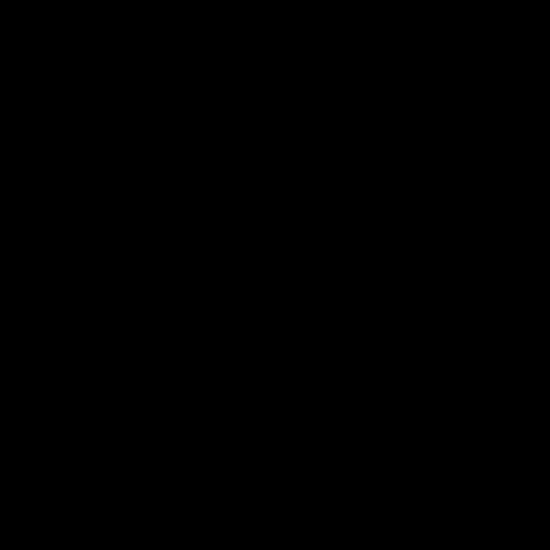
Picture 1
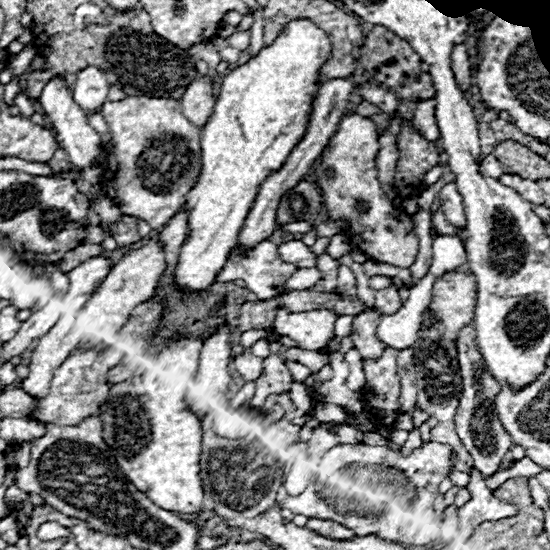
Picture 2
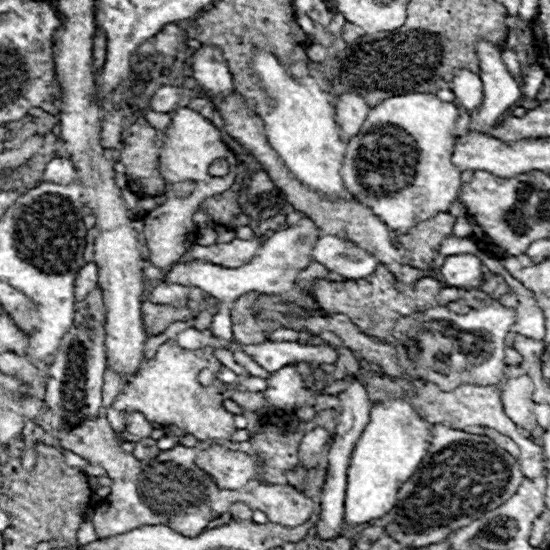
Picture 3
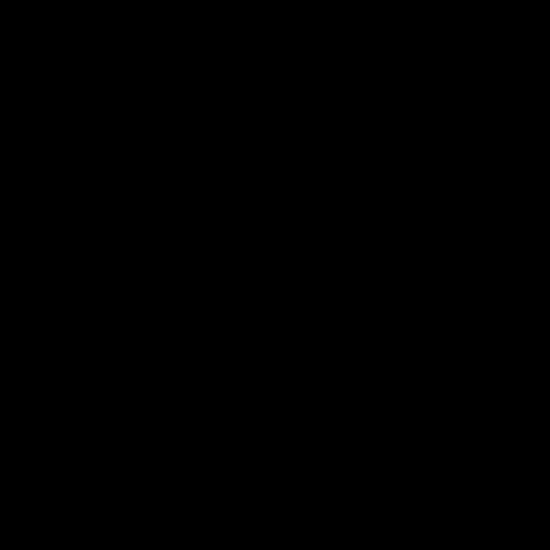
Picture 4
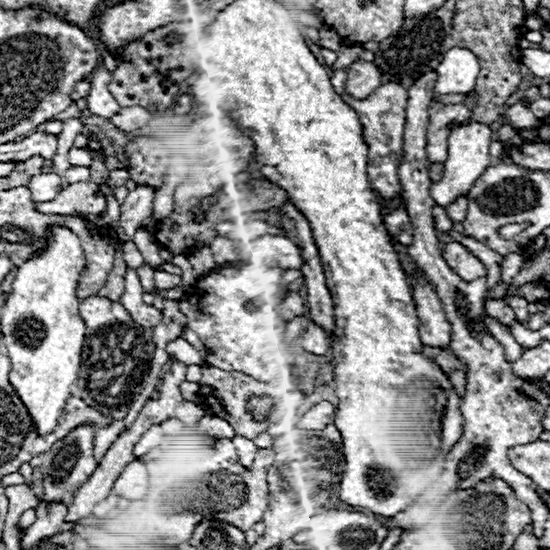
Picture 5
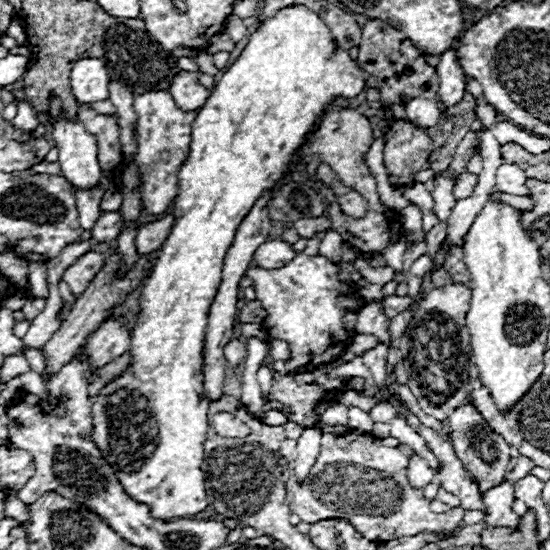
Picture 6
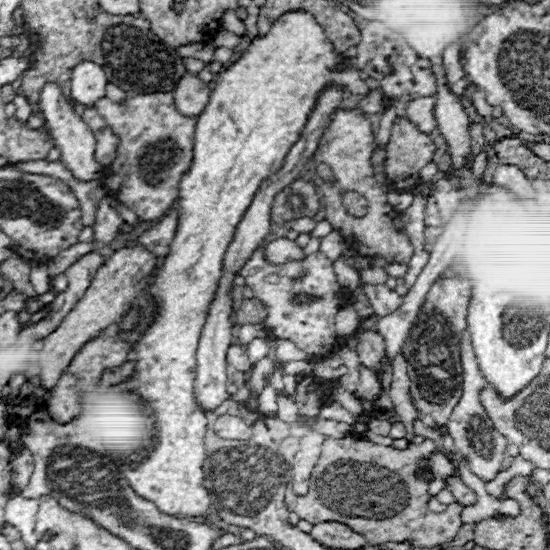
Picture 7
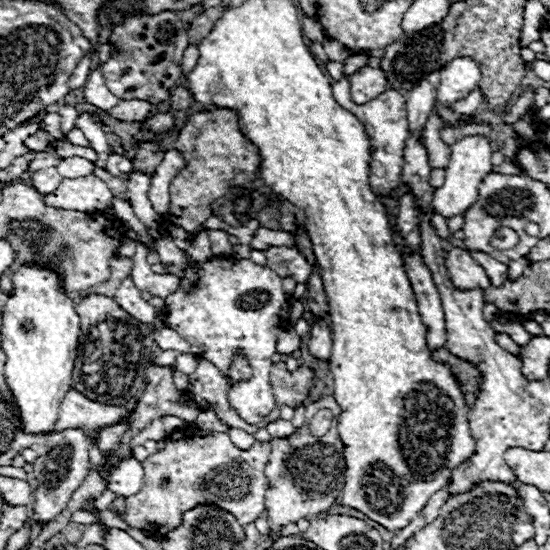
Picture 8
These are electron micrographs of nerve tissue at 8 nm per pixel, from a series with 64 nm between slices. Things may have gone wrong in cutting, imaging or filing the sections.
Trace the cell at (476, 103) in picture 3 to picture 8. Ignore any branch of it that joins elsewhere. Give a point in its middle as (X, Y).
(460, 76)

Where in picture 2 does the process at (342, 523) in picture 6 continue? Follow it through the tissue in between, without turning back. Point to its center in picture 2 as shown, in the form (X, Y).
(330, 530)

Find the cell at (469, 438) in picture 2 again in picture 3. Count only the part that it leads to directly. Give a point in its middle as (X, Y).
(73, 387)

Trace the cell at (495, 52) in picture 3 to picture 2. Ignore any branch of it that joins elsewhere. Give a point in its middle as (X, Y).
(71, 125)

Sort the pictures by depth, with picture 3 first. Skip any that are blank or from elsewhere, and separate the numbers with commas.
3, 2, 7, 6, 5, 8

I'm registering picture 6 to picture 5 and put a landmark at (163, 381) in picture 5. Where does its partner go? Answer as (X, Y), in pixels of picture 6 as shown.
(389, 374)

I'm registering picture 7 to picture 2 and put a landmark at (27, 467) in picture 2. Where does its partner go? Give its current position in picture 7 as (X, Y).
(32, 470)

